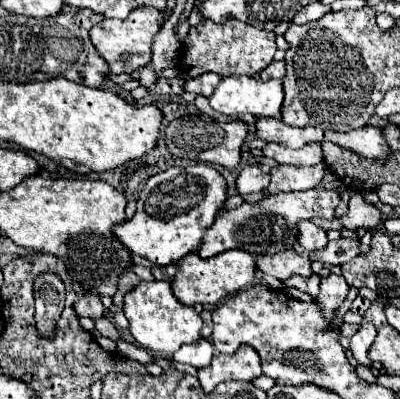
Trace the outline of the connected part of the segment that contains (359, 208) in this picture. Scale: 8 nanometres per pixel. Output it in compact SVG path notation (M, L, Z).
M352 192L350 196L350 210L344 218L335 218L334 220L324 220L314 218L312 222L324 229L325 231L335 229L341 231L343 228L350 228L350 230L374 230L384 222L384 214L372 204L368 202L360 192Z

